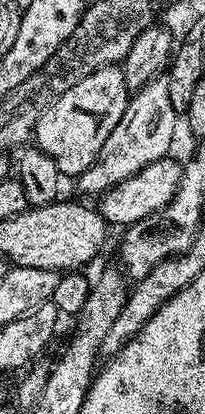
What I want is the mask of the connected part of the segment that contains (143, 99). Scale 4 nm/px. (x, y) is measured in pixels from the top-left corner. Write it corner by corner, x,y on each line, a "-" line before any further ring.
165,75
157,76
127,99
124,114
120,122
112,126
112,134
108,134
104,146
100,146
100,154
96,154
92,166
88,166
88,170
77,177
79,190
86,196
101,197
103,192
111,192
120,182
144,170
144,166
167,159
171,155
170,147
174,144
174,131
178,124
180,128
180,114
172,110

